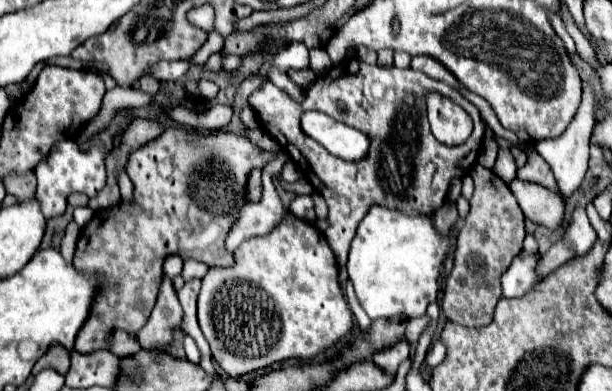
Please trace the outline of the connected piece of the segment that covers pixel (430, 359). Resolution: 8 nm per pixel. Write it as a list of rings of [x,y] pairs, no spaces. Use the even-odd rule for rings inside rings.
[[[440,339],[433,342],[431,351],[429,350],[423,361],[423,365],[433,369],[440,364],[446,357],[447,349]]]

